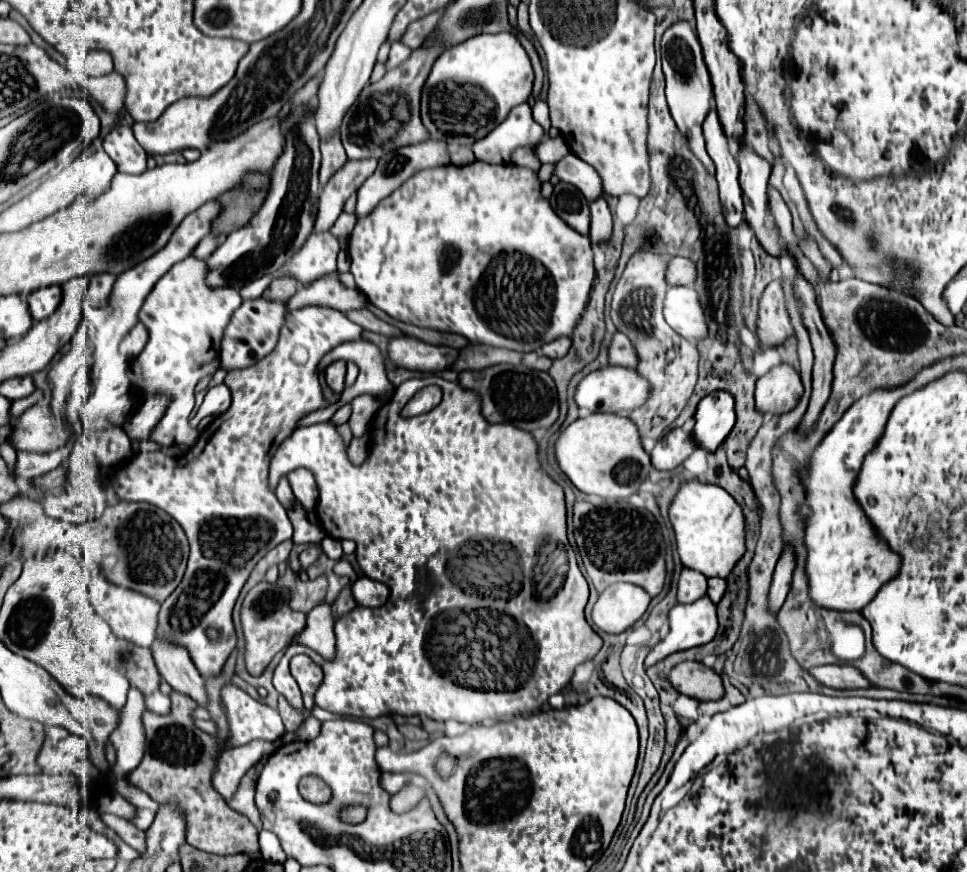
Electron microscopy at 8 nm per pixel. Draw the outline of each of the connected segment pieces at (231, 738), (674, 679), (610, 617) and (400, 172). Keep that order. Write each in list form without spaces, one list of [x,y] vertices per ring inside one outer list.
[[[234,684],[222,686],[220,704],[230,726],[226,748],[242,746],[252,740],[274,742],[284,734],[284,724],[278,710],[250,698]]]
[[[702,662],[676,664],[668,674],[670,684],[680,692],[696,700],[720,700],[724,694],[722,678],[706,668]]]
[[[618,582],[600,592],[592,608],[592,622],[608,634],[620,634],[646,612],[648,604],[650,596],[642,588]]]
[[[426,140],[426,142],[422,142],[422,144],[402,146],[402,148],[396,148],[394,152],[388,152],[386,156],[382,156],[382,158],[378,160],[378,168],[374,170],[374,174],[372,174],[372,176],[360,186],[360,190],[358,190],[356,218],[368,216],[380,200],[384,200],[384,198],[390,196],[394,190],[398,190],[398,188],[400,188],[410,176],[414,176],[416,172],[426,170],[426,168],[444,166],[444,164],[450,164],[450,158],[448,158],[446,144],[440,142],[440,140]]]

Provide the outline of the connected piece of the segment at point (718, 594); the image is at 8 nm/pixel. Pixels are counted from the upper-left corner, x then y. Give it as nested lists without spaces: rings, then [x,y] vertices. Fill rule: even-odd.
[[[708,578],[708,592],[706,594],[714,604],[720,602],[724,590],[726,590],[726,580],[724,578]]]

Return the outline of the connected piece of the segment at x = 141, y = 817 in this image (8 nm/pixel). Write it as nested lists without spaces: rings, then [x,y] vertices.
[[[136,808],[134,816],[130,818],[130,824],[134,824],[138,830],[148,830],[150,824],[154,822],[154,816],[156,816],[154,810],[148,810],[148,808]]]

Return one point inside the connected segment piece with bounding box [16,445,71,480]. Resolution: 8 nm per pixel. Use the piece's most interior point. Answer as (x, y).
(29, 465)

